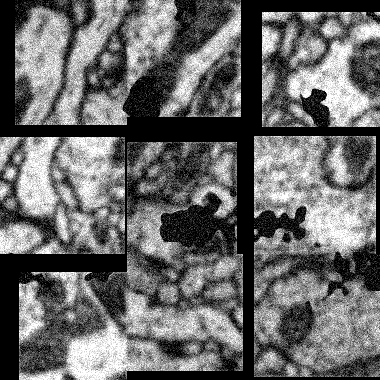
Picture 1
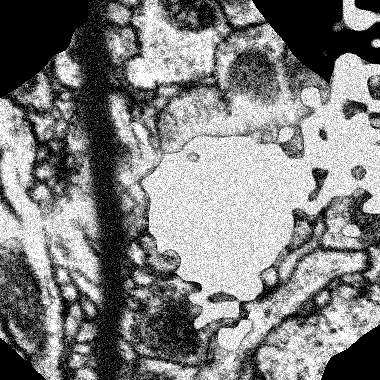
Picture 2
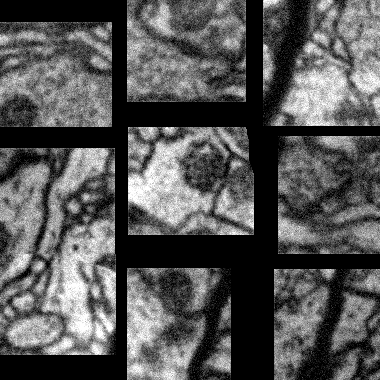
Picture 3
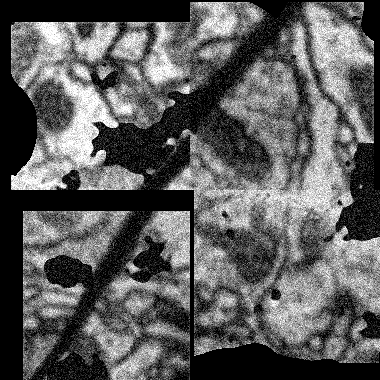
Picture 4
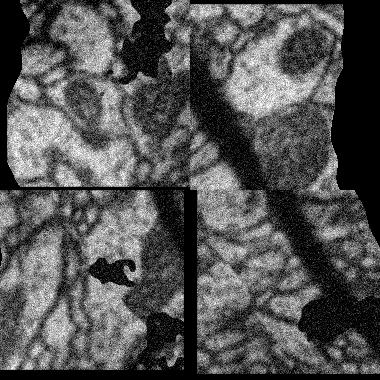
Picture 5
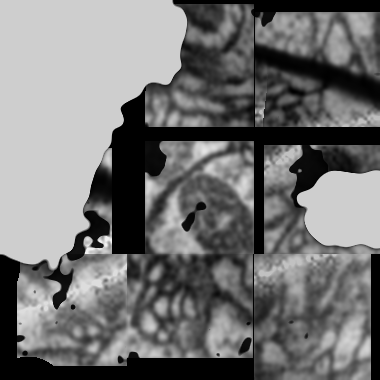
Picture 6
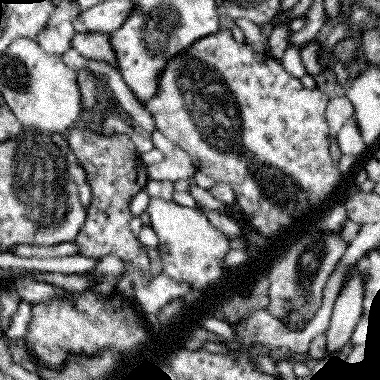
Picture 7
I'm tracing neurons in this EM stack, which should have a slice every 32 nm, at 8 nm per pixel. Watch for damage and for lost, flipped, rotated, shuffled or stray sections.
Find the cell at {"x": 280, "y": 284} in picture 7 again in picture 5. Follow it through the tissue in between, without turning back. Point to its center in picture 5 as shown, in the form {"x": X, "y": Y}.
{"x": 93, "y": 101}

